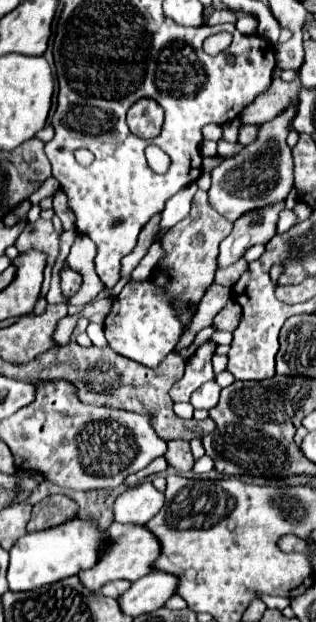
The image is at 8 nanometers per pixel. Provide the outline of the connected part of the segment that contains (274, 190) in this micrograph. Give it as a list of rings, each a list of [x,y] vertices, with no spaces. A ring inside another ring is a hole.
[[[290,103],[276,119],[260,125],[260,135],[256,143],[248,145],[236,157],[224,159],[212,171],[212,185],[208,189],[208,201],[228,221],[238,219],[246,211],[266,207],[270,203],[276,203],[288,197],[294,185],[294,177],[292,177],[292,153],[286,145],[286,135],[288,135],[286,127],[288,127],[288,121],[292,121],[294,113],[296,113],[296,103]],[[234,171],[236,171],[236,179],[234,179]]]

